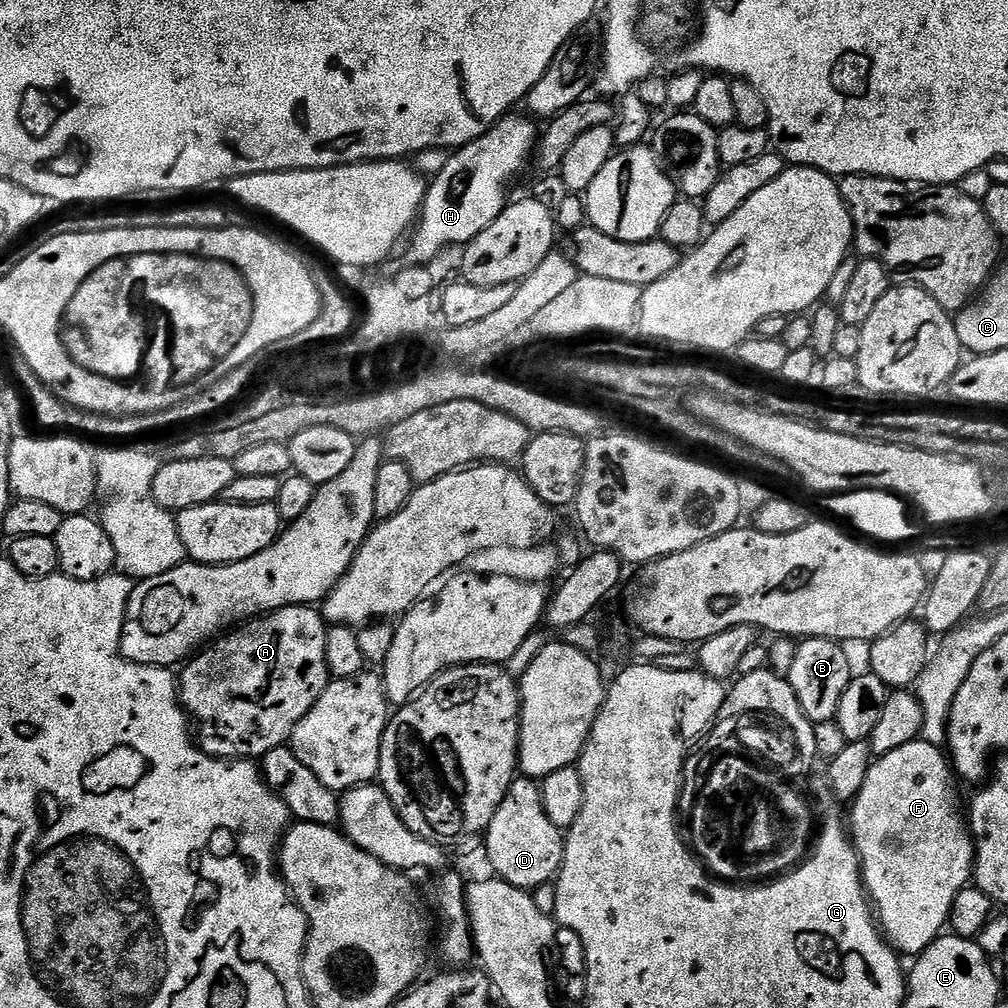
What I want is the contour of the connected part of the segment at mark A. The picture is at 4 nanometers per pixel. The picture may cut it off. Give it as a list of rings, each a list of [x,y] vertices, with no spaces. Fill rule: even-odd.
[[[295,604],[253,618],[195,653],[183,665],[184,673],[179,673],[178,683],[184,711],[195,723],[196,720],[200,723],[194,728],[200,749],[208,756],[235,760],[262,758],[270,750],[285,747],[291,741],[294,726],[306,718],[330,683],[326,666],[327,633],[326,621],[315,607]]]

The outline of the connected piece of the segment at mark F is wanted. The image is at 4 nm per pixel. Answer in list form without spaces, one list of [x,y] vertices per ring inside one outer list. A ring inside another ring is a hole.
[[[921,738],[879,757],[870,766],[866,782],[862,782],[862,790],[851,805],[850,839],[860,856],[864,891],[875,909],[874,915],[885,940],[905,957],[919,956],[940,939],[948,928],[948,915],[954,906],[954,898],[958,898],[963,888],[969,887],[974,876],[976,845],[965,809],[964,812],[960,809],[955,783],[949,757],[937,745]]]

